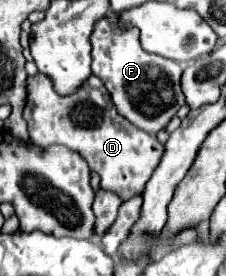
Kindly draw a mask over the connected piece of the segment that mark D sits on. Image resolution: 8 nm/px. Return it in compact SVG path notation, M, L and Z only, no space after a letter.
M38 72L36 76L28 76L24 118L28 122L28 136L32 144L42 148L64 144L80 152L90 170L100 174L100 186L116 192L122 200L128 200L144 190L144 184L150 180L164 152L164 146L156 140L156 136L128 124L128 120L116 112L108 92L104 92L102 80L94 74L68 96L60 96L46 74Z

